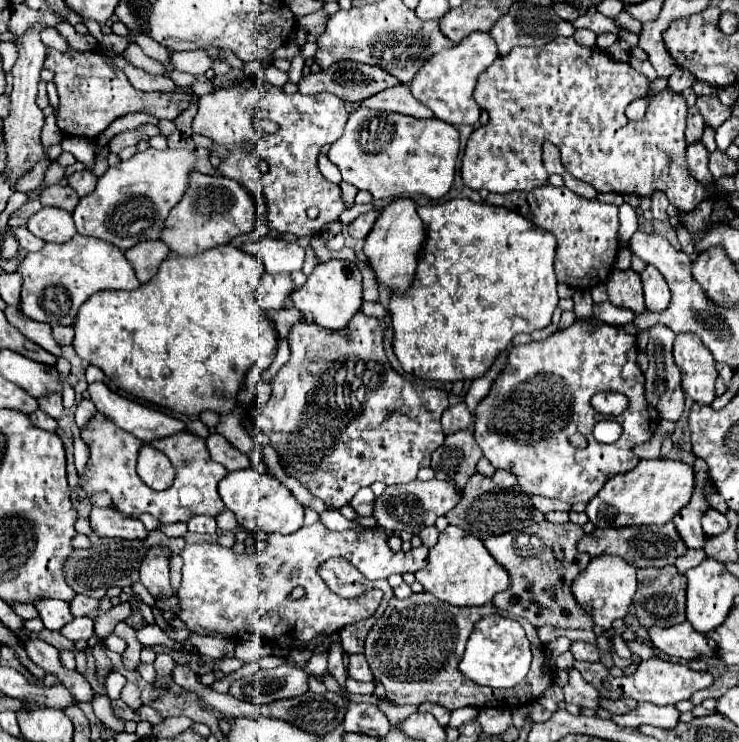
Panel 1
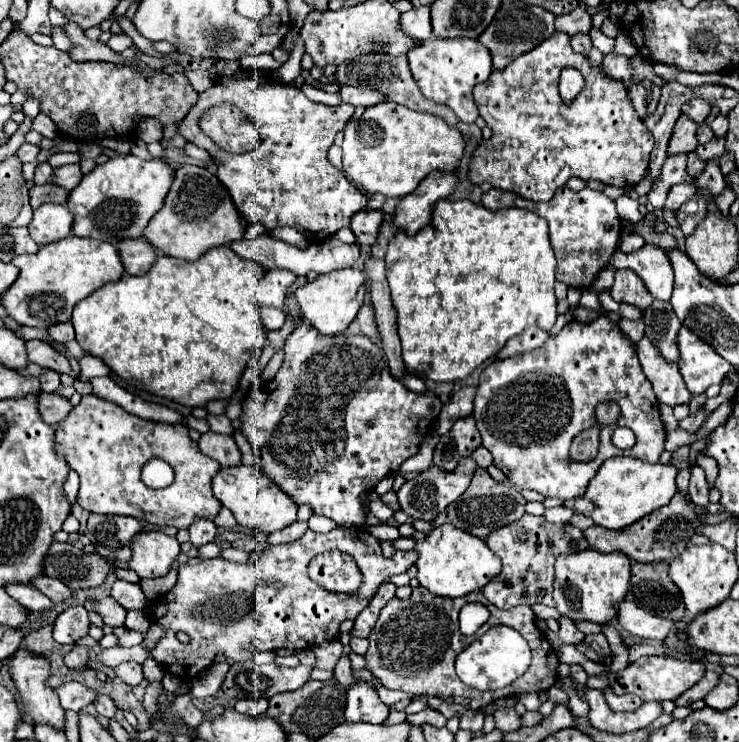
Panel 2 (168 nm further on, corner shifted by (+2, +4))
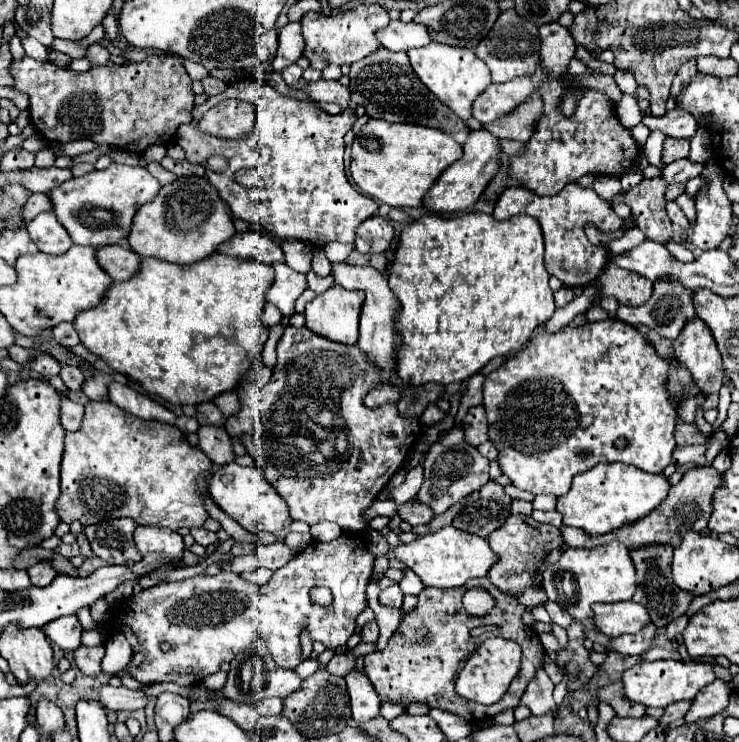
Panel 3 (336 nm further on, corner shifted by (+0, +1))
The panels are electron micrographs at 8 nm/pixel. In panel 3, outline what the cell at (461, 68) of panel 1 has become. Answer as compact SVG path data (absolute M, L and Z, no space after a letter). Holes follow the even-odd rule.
M429 42L427 46L413 48L407 54L419 80L457 116L461 116L463 120L469 120L473 100L491 84L487 64L483 64L483 60L479 60L475 52L469 48L453 48L439 42Z

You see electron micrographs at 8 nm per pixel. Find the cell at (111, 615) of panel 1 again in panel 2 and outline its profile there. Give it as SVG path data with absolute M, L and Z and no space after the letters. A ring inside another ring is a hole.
M105 597L101 599L99 603L93 603L93 601L87 601L85 607L89 611L97 611L105 623L111 623L111 627L119 627L119 625L125 625L125 609L113 599L113 597Z

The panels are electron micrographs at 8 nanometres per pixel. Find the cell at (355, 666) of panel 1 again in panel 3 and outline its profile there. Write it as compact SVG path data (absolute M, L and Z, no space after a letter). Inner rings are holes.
M369 622L369 624L365 624L363 626L363 630L361 630L361 642L365 642L365 644L375 644L377 642L377 624L375 622Z

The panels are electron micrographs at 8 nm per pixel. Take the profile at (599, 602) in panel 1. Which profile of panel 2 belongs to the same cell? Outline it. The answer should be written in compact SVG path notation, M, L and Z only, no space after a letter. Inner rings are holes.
M585 549L581 553L569 553L557 557L555 563L555 583L553 583L553 601L561 615L567 615L573 621L591 621L605 625L617 611L615 603L625 599L631 577L631 559L623 553L597 553Z

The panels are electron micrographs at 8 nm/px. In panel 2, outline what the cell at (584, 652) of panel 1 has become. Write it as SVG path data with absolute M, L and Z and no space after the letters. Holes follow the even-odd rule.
M559 617L559 633L557 633L557 641L559 643L571 643L571 645L575 645L575 643L583 641L583 637L585 635L575 627L573 619Z

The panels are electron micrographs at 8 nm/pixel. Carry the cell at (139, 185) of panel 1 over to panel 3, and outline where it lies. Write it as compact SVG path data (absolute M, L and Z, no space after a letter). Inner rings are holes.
M113 162L105 170L93 170L81 178L71 178L51 192L53 212L57 220L65 226L75 244L87 246L107 246L125 240L131 230L131 220L135 212L151 202L161 190L161 182L153 178L147 168L125 166Z

